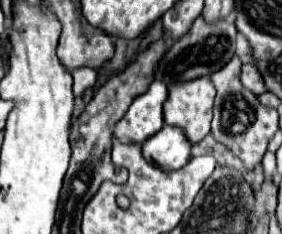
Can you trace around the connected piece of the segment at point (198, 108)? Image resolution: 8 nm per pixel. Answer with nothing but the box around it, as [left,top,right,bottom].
[165,77,215,143]

